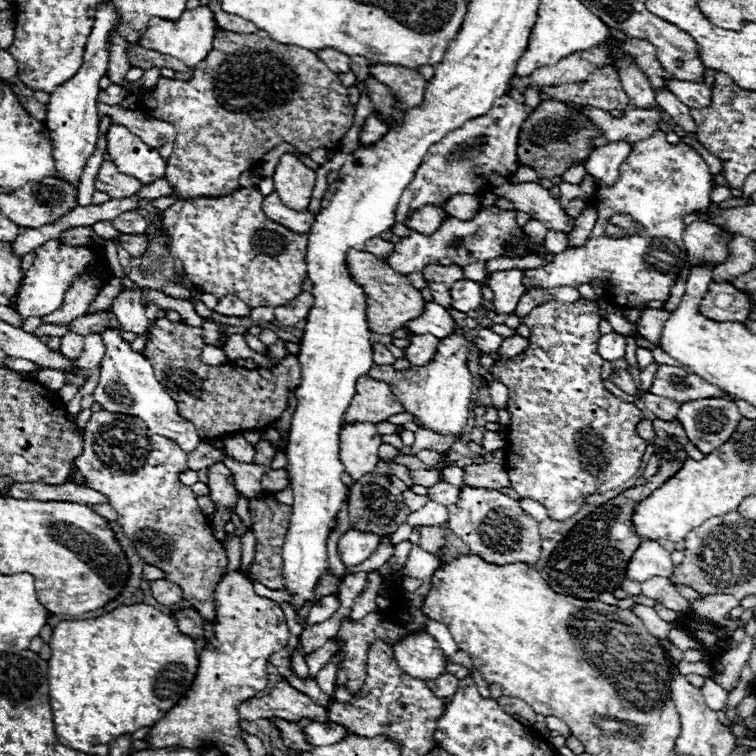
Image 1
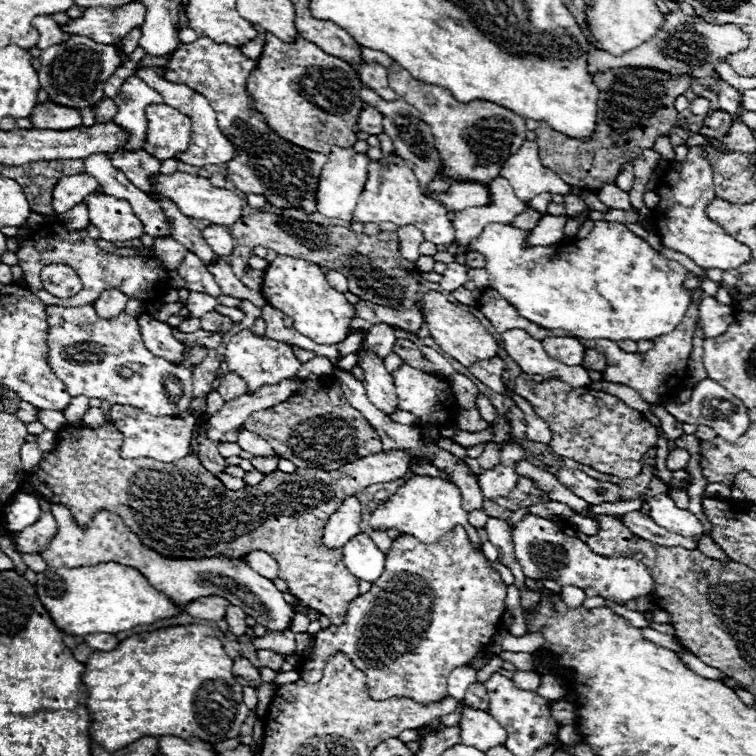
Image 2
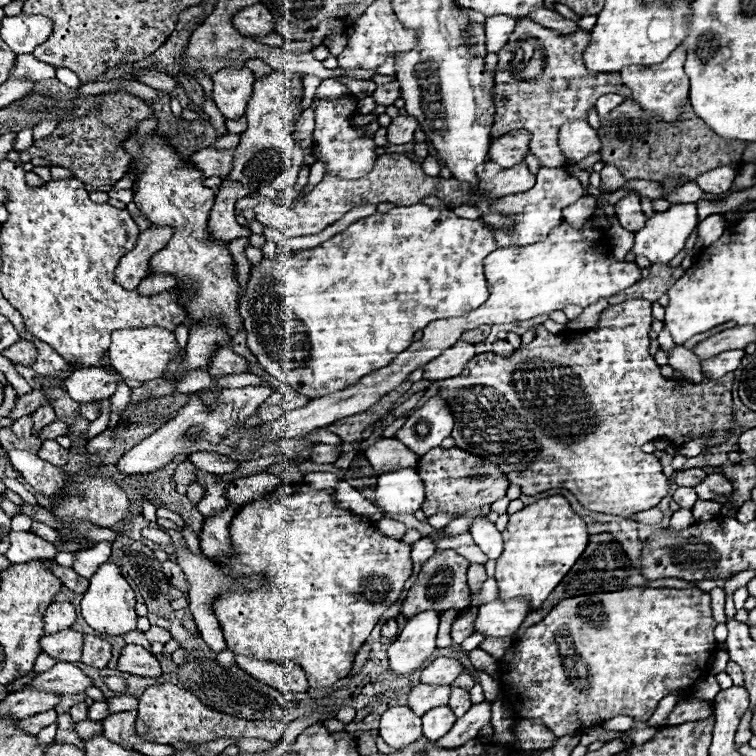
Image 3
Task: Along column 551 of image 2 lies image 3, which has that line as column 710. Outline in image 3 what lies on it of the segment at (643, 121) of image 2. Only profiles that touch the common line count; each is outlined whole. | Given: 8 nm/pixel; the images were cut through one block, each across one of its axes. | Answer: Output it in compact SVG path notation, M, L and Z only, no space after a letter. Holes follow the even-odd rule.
M624 100L620 108L614 108L600 124L600 160L604 164L612 164L620 170L624 178L642 178L642 180L664 180L666 176L684 176L694 180L696 176L708 172L708 168L718 166L732 166L734 170L742 164L742 152L746 142L742 140L724 140L704 124L692 112L690 104L686 102L682 116L674 124L660 122L656 116L646 114L634 100Z

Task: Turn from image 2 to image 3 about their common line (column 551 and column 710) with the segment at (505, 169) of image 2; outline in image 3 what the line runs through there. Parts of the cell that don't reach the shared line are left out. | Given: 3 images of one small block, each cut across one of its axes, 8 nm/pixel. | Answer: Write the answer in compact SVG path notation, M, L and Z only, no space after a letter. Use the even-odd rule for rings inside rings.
M720 166L720 168L714 168L714 170L708 170L708 172L700 174L692 182L698 184L708 194L722 194L722 192L726 192L730 188L734 176L736 176L736 170L734 168Z

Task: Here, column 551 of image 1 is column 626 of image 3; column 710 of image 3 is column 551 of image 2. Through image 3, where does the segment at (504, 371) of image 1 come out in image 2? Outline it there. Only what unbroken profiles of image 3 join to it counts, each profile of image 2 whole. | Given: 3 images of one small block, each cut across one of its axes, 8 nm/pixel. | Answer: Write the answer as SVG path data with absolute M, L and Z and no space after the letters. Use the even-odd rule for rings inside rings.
M520 374L514 392L530 402L534 412L552 430L552 450L564 458L572 458L598 472L620 478L640 474L640 460L656 446L658 428L652 426L642 412L626 406L620 398L606 394L604 400L590 394L590 388L570 388L560 380L534 382L532 376Z

